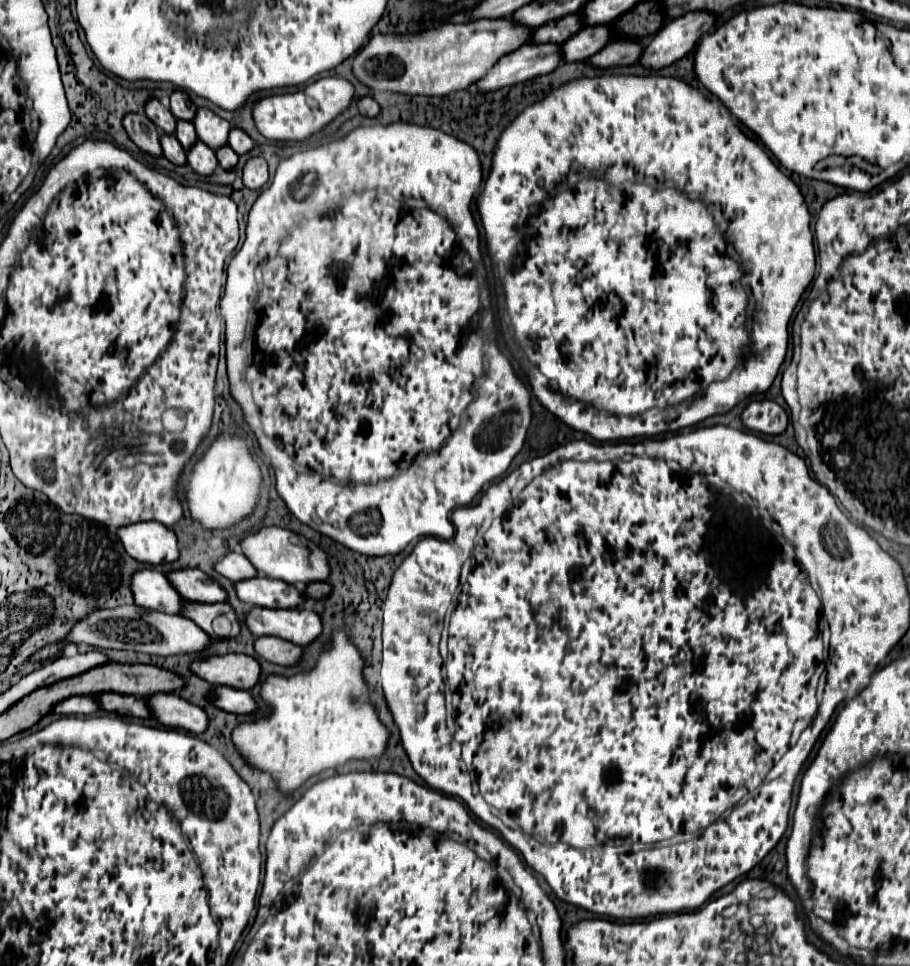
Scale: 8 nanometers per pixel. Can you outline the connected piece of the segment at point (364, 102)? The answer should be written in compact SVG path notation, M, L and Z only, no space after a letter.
M362 97L362 99L358 101L358 111L360 111L360 115L364 115L364 117L376 117L376 115L380 113L380 105L378 105L372 97Z

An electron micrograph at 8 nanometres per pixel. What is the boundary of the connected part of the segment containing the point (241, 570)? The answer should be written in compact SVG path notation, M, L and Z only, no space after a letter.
M228 553L224 557L224 561L216 563L216 571L220 575L224 575L226 579L230 579L232 583L252 579L252 577L258 575L258 569L242 553Z

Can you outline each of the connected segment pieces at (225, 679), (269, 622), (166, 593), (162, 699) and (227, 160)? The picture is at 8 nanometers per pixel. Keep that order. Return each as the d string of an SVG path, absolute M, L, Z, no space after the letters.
M248 655L210 657L192 663L192 671L212 685L228 685L250 691L260 681L260 663Z
M254 607L246 619L256 637L280 637L300 647L310 645L322 635L322 621L310 609L262 609Z
M142 569L134 575L132 581L134 601L142 609L164 611L164 613L182 613L184 599L172 587L172 583L164 577L164 573L156 569Z
M160 693L158 697L148 697L152 717L162 725L172 729L184 729L188 733L200 735L208 729L208 715L198 705L188 703L176 693Z
M226 145L226 147L222 147L222 149L218 149L216 157L218 157L220 167L222 167L222 169L226 169L226 171L234 169L234 167L236 167L236 163L238 163L238 155L236 155L228 145Z

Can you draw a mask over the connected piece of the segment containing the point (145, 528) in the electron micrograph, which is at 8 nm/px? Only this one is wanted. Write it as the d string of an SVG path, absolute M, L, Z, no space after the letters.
M138 523L118 529L122 545L130 557L148 565L174 563L178 559L178 541L172 529L152 523Z

